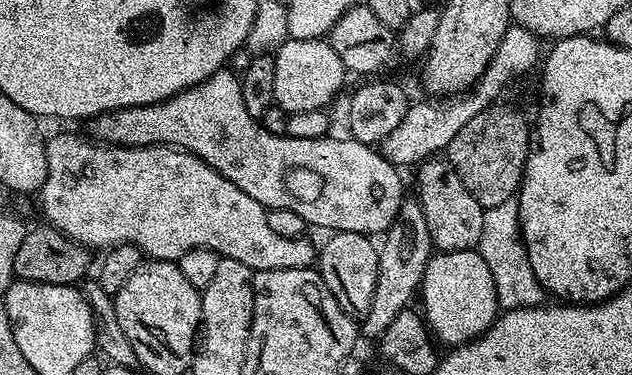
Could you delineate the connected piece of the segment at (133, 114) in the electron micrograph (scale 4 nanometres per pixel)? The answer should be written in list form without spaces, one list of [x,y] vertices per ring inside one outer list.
[[[228,67],[220,68],[215,74],[211,74],[211,78],[154,104],[120,108],[94,116],[91,121],[92,139],[103,144],[119,144],[122,148],[152,144],[182,148],[184,152],[195,154],[200,160],[207,162],[207,166],[223,174],[227,182],[239,186],[243,194],[251,194],[251,198],[255,198],[255,202],[259,202],[267,210],[295,210],[295,214],[299,214],[306,225],[329,228],[325,230],[330,233],[385,233],[397,217],[403,199],[398,165],[392,164],[376,147],[352,138],[336,140],[333,134],[313,138],[271,134],[261,127],[258,117],[247,114],[247,106],[243,106],[241,97],[241,77],[236,71],[229,71]]]

